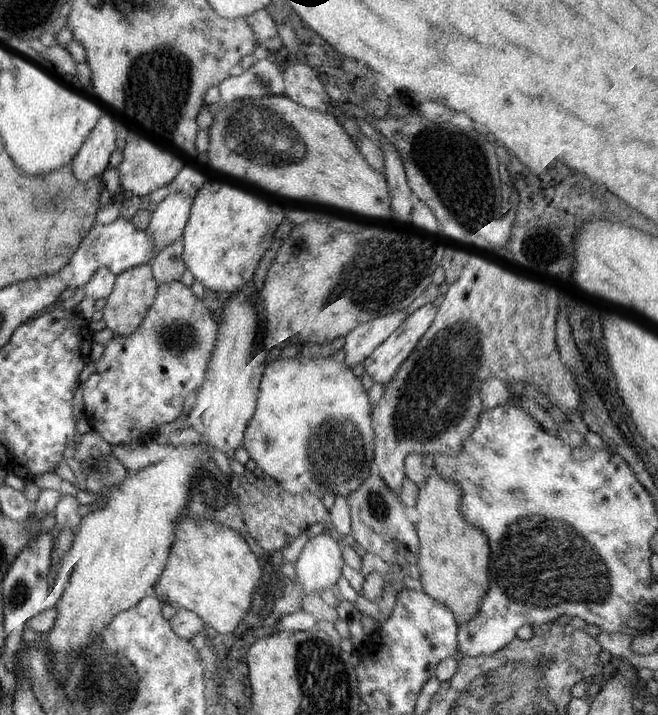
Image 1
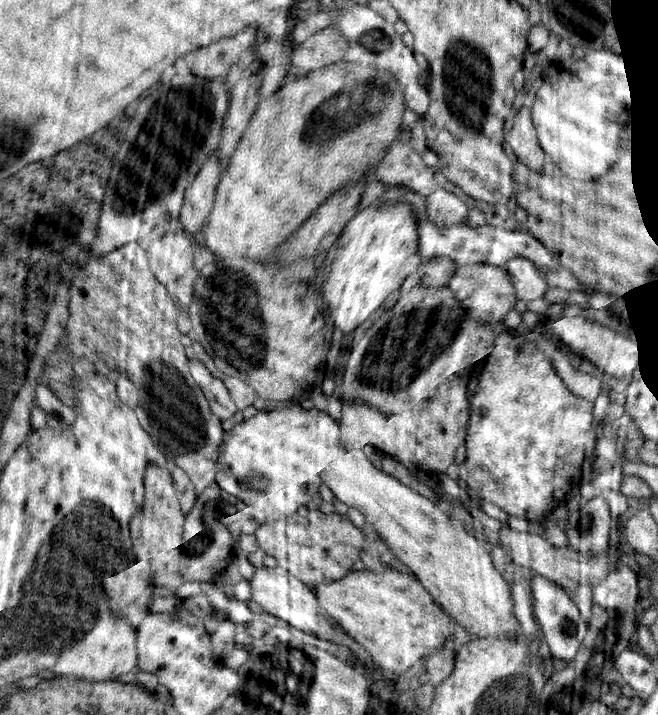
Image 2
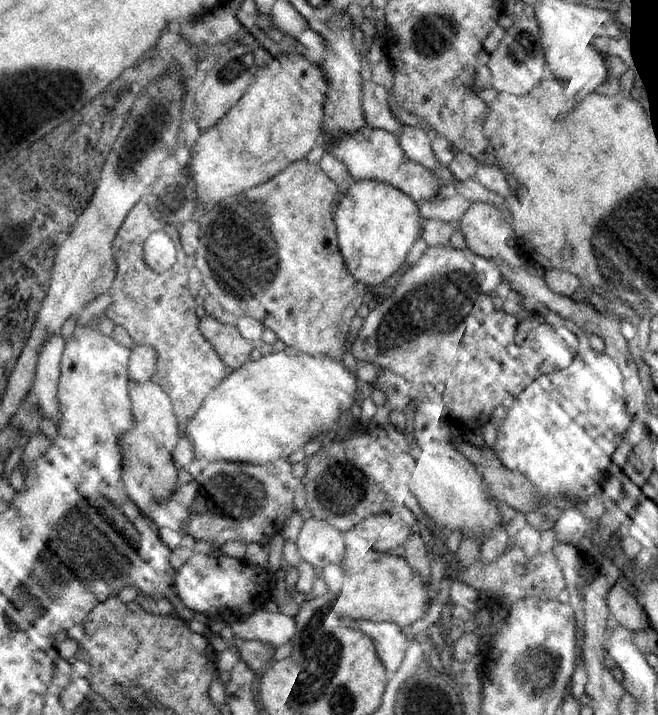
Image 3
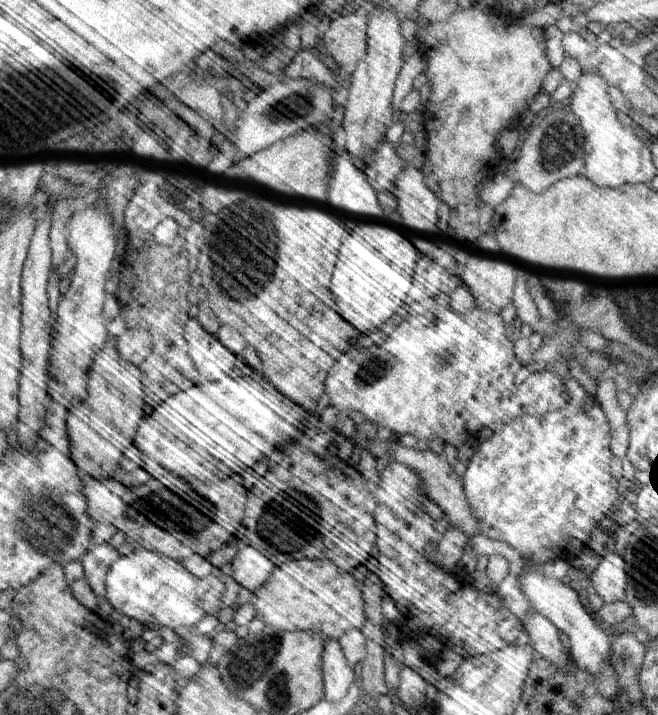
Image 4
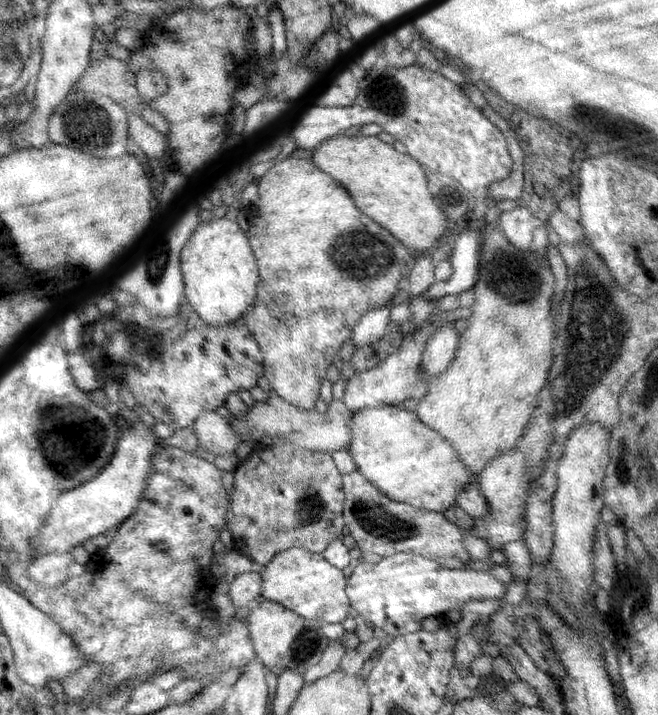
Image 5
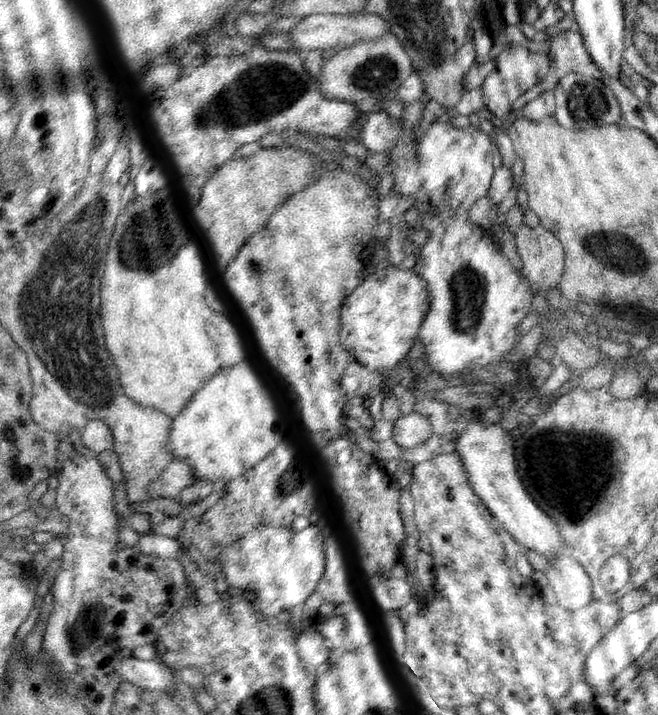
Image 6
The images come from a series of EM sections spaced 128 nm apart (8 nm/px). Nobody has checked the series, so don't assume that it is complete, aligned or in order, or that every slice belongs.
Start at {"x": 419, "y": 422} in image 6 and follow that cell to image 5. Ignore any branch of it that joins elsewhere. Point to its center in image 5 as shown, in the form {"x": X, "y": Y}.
{"x": 217, "y": 436}

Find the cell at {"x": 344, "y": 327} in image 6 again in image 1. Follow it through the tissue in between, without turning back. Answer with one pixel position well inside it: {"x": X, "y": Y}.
{"x": 228, "y": 228}

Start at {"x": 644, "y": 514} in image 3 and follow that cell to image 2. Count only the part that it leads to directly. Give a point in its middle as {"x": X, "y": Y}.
{"x": 618, "y": 591}

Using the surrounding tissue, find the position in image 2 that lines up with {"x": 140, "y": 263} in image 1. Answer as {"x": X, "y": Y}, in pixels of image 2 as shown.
{"x": 475, "y": 260}

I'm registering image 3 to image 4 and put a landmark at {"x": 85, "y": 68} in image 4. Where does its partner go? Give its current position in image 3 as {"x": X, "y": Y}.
{"x": 45, "y": 65}

